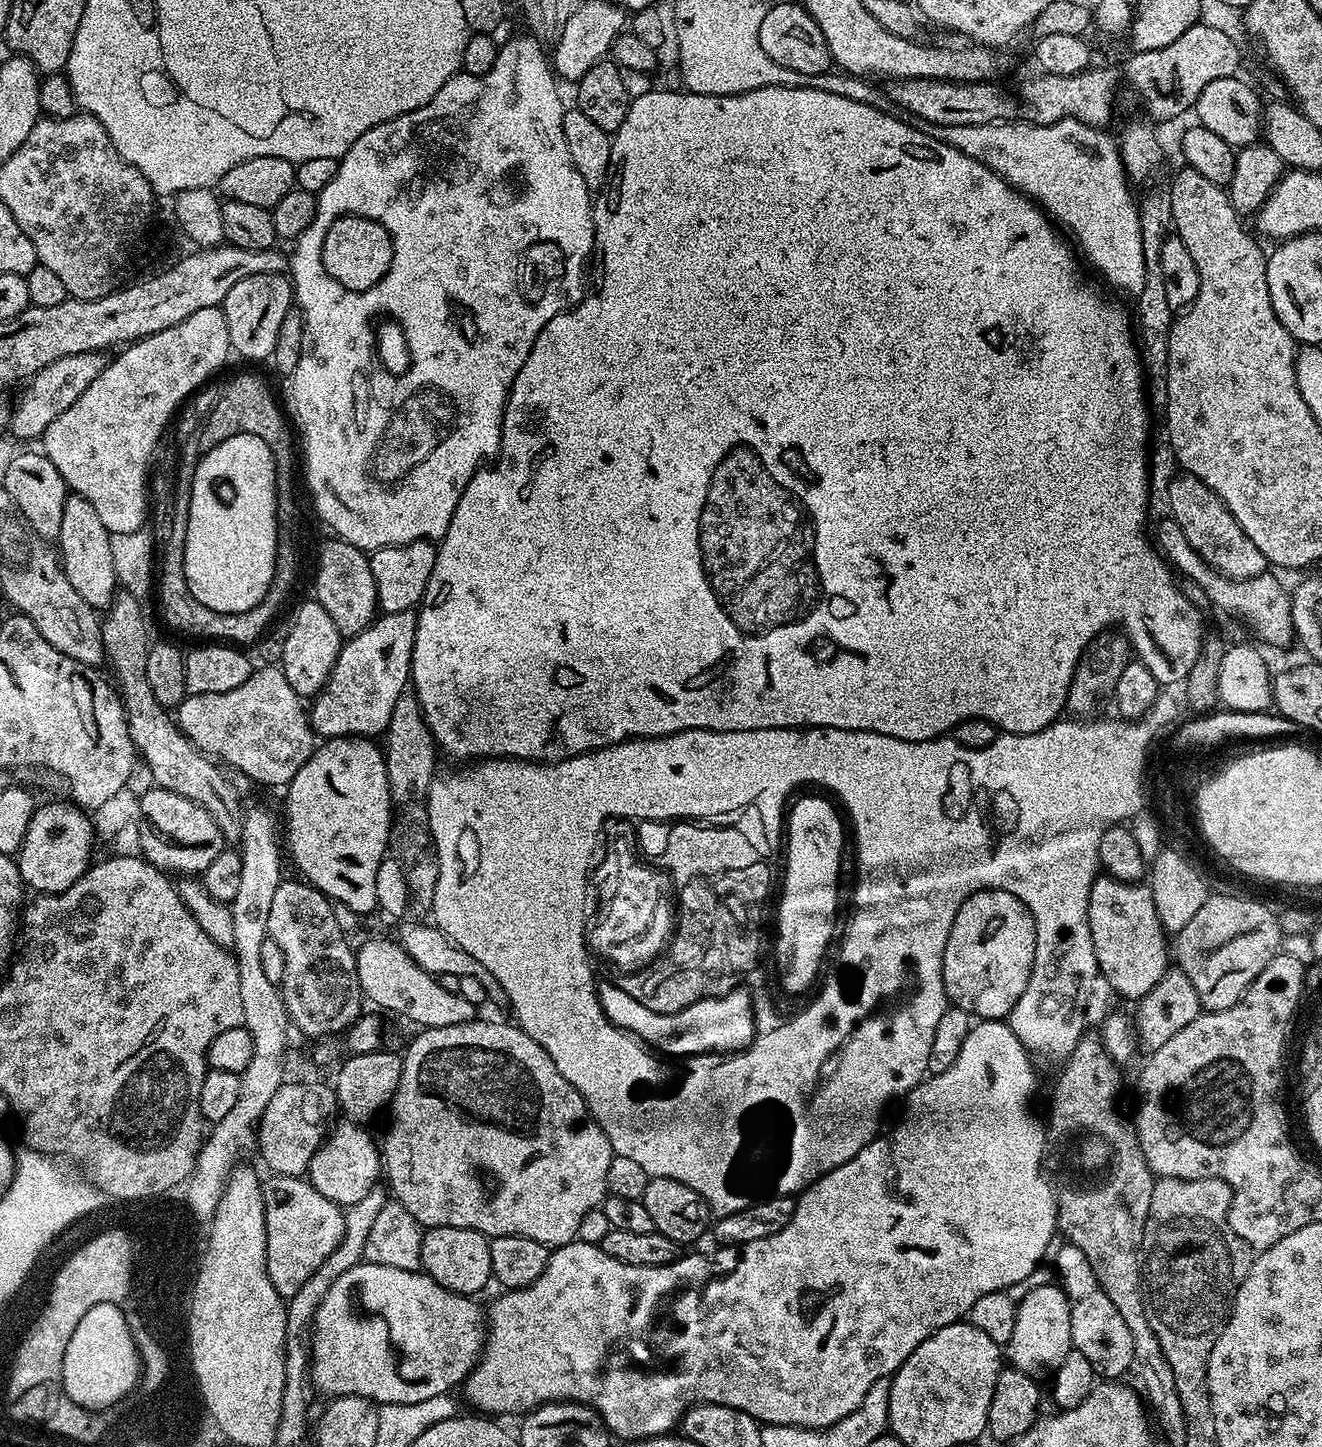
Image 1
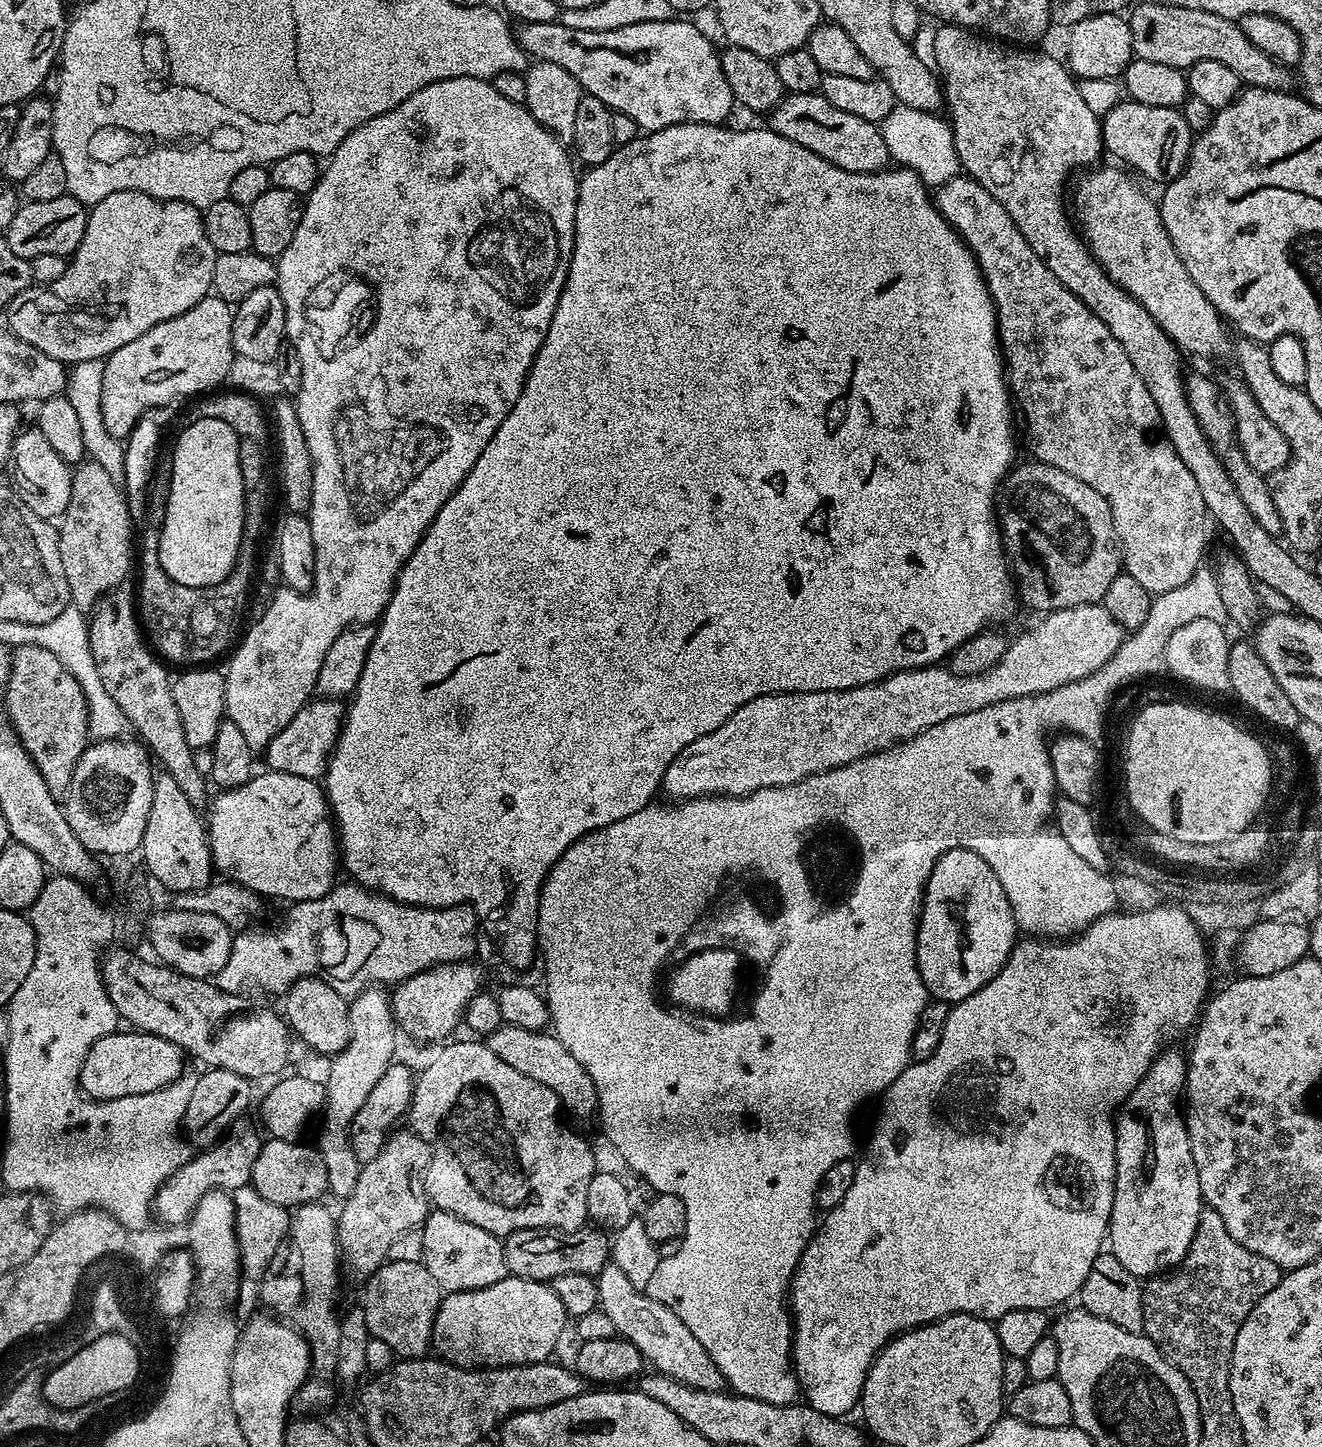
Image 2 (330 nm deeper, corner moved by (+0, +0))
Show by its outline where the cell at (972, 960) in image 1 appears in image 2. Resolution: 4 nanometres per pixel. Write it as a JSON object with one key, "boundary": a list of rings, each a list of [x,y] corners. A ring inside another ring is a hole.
{"boundary":[[[951,848],[938,858],[930,878],[924,883],[924,903],[920,905],[920,923],[916,925],[916,965],[929,997],[944,1000],[950,1006],[970,998],[1002,970],[1018,939],[1016,916],[986,858],[978,858],[969,848]]]}

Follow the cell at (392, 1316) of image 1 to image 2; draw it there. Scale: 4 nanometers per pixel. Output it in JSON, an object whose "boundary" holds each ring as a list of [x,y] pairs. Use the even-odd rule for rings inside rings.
{"boundary":[[[503,1276],[498,1282],[488,1284],[485,1288],[464,1288],[461,1292],[447,1293],[441,1299],[440,1308],[437,1310],[436,1320],[433,1322],[431,1347],[449,1364],[457,1364],[460,1368],[508,1368],[512,1364],[537,1364],[540,1360],[549,1359],[564,1332],[564,1327],[570,1324],[568,1310],[564,1305],[563,1298],[555,1291],[551,1283],[542,1280],[532,1280],[529,1276]]]}

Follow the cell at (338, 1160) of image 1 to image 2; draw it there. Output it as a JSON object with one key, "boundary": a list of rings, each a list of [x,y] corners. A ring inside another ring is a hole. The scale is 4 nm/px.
{"boundary":[[[265,1139],[258,1150],[258,1158],[254,1158],[252,1183],[250,1185],[266,1202],[274,1202],[278,1206],[295,1210],[302,1204],[309,1204],[321,1199],[320,1196],[329,1191],[326,1162],[316,1146],[294,1140]]]}

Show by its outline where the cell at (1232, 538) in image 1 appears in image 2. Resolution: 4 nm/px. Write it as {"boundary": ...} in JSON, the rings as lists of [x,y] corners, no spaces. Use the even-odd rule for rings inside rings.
{"boundary":[[[958,174],[950,182],[935,189],[934,203],[936,209],[944,215],[945,222],[964,239],[964,245],[974,254],[980,267],[980,277],[984,279],[984,285],[988,288],[988,294],[992,299],[992,307],[995,309],[996,335],[1006,369],[1008,391],[1014,401],[1014,408],[1019,419],[1020,416],[1024,419],[1024,428],[1028,431],[1028,444],[1032,447],[1033,454],[1036,455],[1033,457],[1041,464],[1049,464],[1058,470],[1066,470],[1066,474],[1074,474],[1074,478],[1086,482],[1086,486],[1094,486],[1094,490],[1098,490],[1098,494],[1102,494],[1102,498],[1106,498],[1106,502],[1110,506],[1110,514],[1114,518],[1116,536],[1120,539],[1122,568],[1123,571],[1130,574],[1130,578],[1136,579],[1141,586],[1146,586],[1146,590],[1153,594],[1169,592],[1182,586],[1202,566],[1203,560],[1200,559],[1204,556],[1204,539],[1208,536],[1207,530],[1204,529],[1206,513],[1202,493],[1198,491],[1198,485],[1194,483],[1190,470],[1186,470],[1182,458],[1178,458],[1174,446],[1164,435],[1158,406],[1154,406],[1154,398],[1150,398],[1150,390],[1146,390],[1146,382],[1142,382],[1142,378],[1138,378],[1138,370],[1134,370],[1134,362],[1130,362],[1130,358],[1126,358],[1126,350],[1122,350],[1122,342],[1118,342],[1118,338],[1114,338],[1114,334],[1110,334],[1110,330],[1106,330],[1106,322],[1102,322],[1079,298],[1070,294],[1070,290],[1066,290],[1062,286],[1062,282],[1058,282],[1058,278],[1054,278],[1054,274],[1050,274],[1050,266],[1046,266],[1046,262],[1042,262],[1042,258],[1038,258],[1038,254],[1034,254],[1034,250],[1030,250],[1030,242],[1026,242],[1026,238],[1022,238],[1022,234],[1018,230],[1018,226],[1014,226],[1010,214],[1006,214],[1006,210],[992,197],[990,190],[986,190],[978,181],[973,180],[967,174]]]}

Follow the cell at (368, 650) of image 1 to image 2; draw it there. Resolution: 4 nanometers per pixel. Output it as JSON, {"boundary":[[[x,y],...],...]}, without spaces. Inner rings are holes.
{"boundary":[[[312,698],[294,714],[292,721],[268,743],[262,756],[268,759],[267,767],[273,772],[294,774],[298,778],[319,781],[328,768],[328,757],[336,747],[346,719],[346,708],[336,698]]]}

